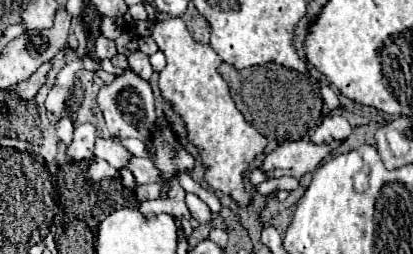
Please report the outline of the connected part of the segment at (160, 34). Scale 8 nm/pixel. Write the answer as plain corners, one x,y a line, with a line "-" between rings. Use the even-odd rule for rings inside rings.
181,18
157,22
153,28
153,38
159,50
163,50
167,56
167,66
161,70
159,78
159,88
163,96
175,106
175,110
185,118
189,140
203,150
201,158
207,166
207,184
213,190
227,192
237,204
247,204
249,196
245,192
241,174
249,168
255,156
263,152
267,138
261,136
235,108
227,82
217,72
223,60
211,46
195,42

